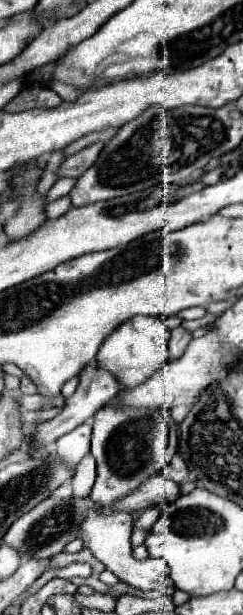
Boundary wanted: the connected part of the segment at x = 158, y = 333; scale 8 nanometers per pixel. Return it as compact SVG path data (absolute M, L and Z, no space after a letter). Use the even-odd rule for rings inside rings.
M136 316L134 320L128 320L126 324L122 324L122 328L116 328L106 338L106 342L98 350L98 356L94 362L98 368L110 372L118 380L120 394L122 394L122 392L142 384L152 374L156 374L158 370L162 370L166 366L166 362L170 360L168 342L170 342L170 330L162 324L160 318Z

